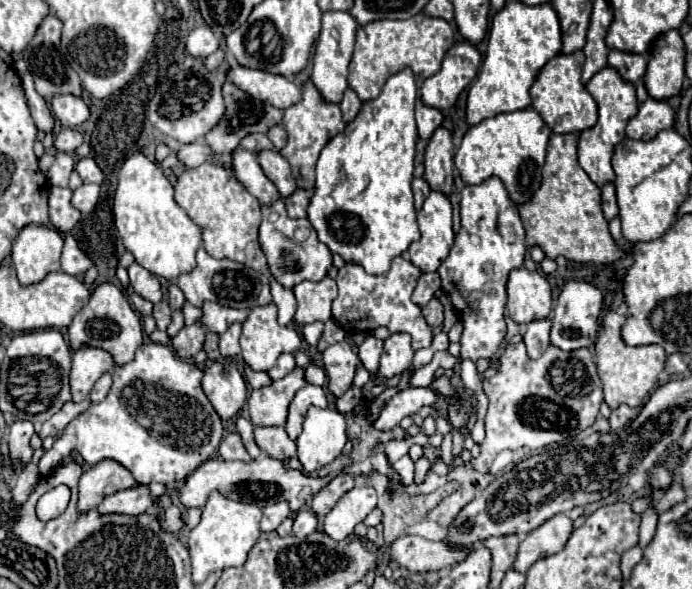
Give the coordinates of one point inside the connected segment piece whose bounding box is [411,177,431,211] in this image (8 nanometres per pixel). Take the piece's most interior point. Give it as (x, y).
(420, 189)

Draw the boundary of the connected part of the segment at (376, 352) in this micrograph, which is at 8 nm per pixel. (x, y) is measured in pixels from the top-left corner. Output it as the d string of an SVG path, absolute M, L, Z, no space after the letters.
M369 335L369 337L361 343L361 347L359 347L359 359L361 359L361 365L363 365L369 373L377 371L381 351L383 351L383 341L377 339L377 337L373 337L373 335Z

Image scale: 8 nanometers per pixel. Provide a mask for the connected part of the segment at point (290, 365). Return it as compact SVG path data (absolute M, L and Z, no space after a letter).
M285 353L285 355L279 357L279 361L275 363L275 367L269 369L269 377L271 377L271 379L281 379L281 377L285 377L287 373L291 373L295 367L297 367L297 365L295 365L295 357L293 357L291 353Z

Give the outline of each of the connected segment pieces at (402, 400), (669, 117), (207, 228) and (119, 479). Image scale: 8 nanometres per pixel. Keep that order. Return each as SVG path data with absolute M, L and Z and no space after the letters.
M415 387L415 389L399 391L395 397L391 397L385 403L379 419L375 421L375 429L389 431L395 425L399 425L403 417L417 413L423 405L433 405L435 401L437 401L437 395L429 387Z
M647 99L639 105L639 113L627 125L627 137L639 141L651 141L659 131L673 127L675 111L667 101Z
M211 163L199 165L197 169L187 169L183 171L183 175L179 175L175 183L175 201L203 229L203 247L211 257L217 259L225 257L249 265L253 271L269 279L272 300L277 305L277 313L279 313L277 319L279 325L295 327L293 315L297 309L297 301L293 297L293 291L273 281L273 275L269 273L267 257L263 255L257 241L257 229L261 223L259 201L251 193L247 193L247 189L233 177L233 173Z
M105 459L105 461L97 463L95 467L85 469L85 473L79 481L77 509L79 509L79 513L97 509L107 495L131 489L135 485L137 485L137 481L123 465L119 465L117 461Z

